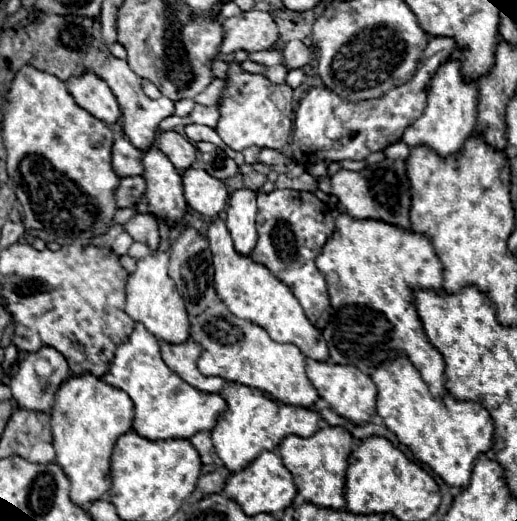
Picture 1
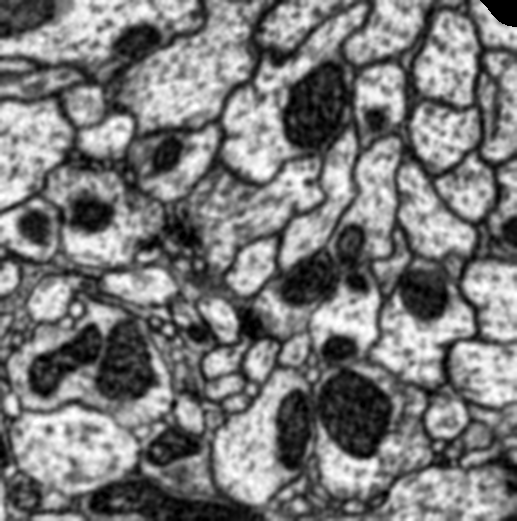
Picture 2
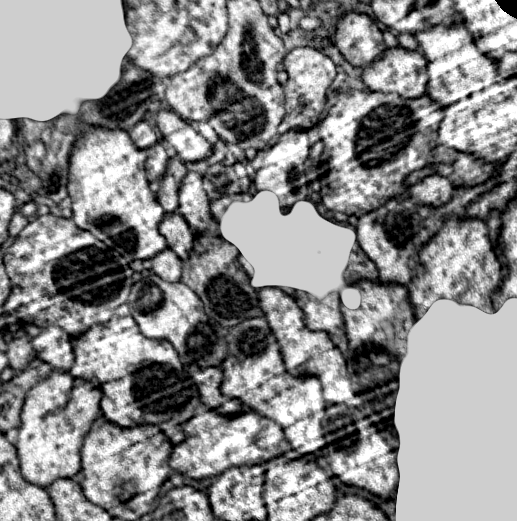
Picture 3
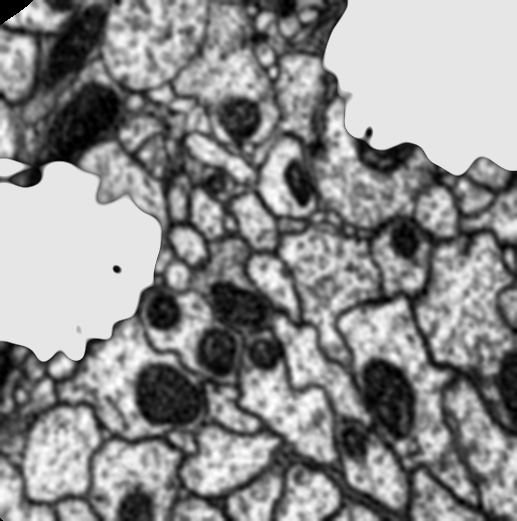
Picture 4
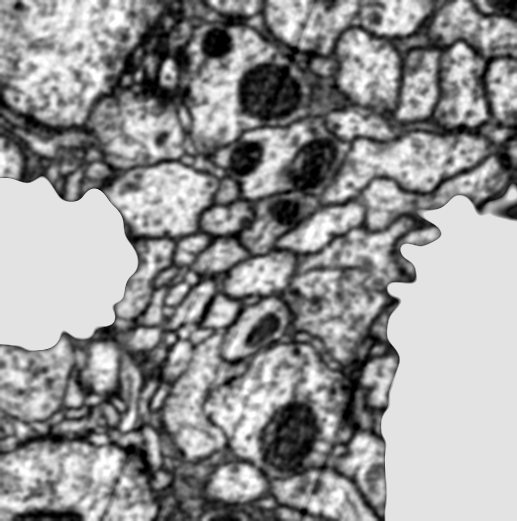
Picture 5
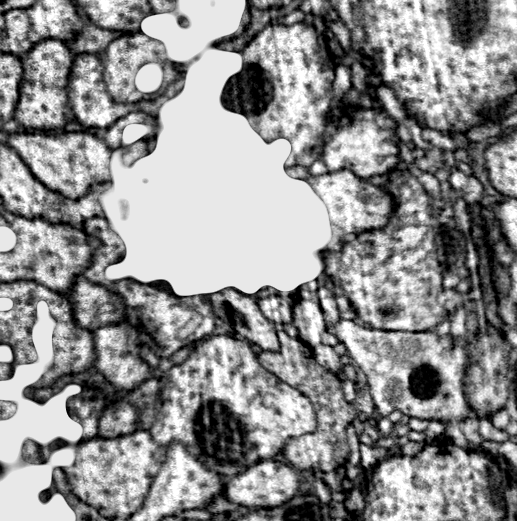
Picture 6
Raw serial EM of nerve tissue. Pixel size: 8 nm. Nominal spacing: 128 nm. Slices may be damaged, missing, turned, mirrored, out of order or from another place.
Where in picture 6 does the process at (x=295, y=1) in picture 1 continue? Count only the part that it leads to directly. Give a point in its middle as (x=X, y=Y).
(x=267, y=485)

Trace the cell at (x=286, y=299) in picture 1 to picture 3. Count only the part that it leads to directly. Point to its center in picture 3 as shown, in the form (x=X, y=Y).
(x=304, y=350)

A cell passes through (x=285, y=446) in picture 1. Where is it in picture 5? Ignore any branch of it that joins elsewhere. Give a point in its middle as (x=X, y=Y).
(x=461, y=103)

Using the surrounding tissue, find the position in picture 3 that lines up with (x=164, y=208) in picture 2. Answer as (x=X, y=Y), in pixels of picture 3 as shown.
(x=348, y=206)

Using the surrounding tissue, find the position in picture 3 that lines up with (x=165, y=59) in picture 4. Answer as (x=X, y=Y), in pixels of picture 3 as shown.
(x=182, y=61)

